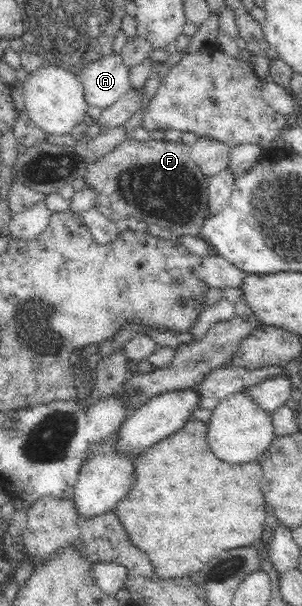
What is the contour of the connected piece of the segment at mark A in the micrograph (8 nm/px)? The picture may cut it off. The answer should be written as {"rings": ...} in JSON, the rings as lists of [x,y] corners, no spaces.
{"rings":[[[115,52],[88,63],[76,76],[83,84],[87,105],[102,110],[117,103],[133,89],[128,67],[122,56]]]}

